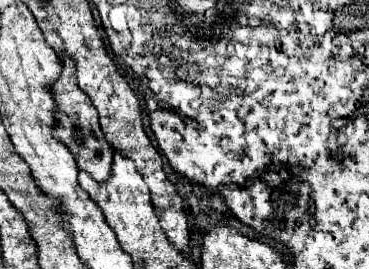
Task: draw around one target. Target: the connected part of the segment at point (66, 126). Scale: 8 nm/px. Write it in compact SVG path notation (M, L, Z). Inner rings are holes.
M62 58L64 70L62 76L58 78L56 86L54 86L54 94L56 94L56 102L58 102L58 132L56 136L66 142L66 146L70 148L72 156L76 158L76 164L80 170L86 170L94 180L104 182L110 174L110 166L112 166L112 148L104 138L104 132L98 124L98 112L92 104L92 100L78 88L76 84L76 74L74 74L74 64L68 58Z

